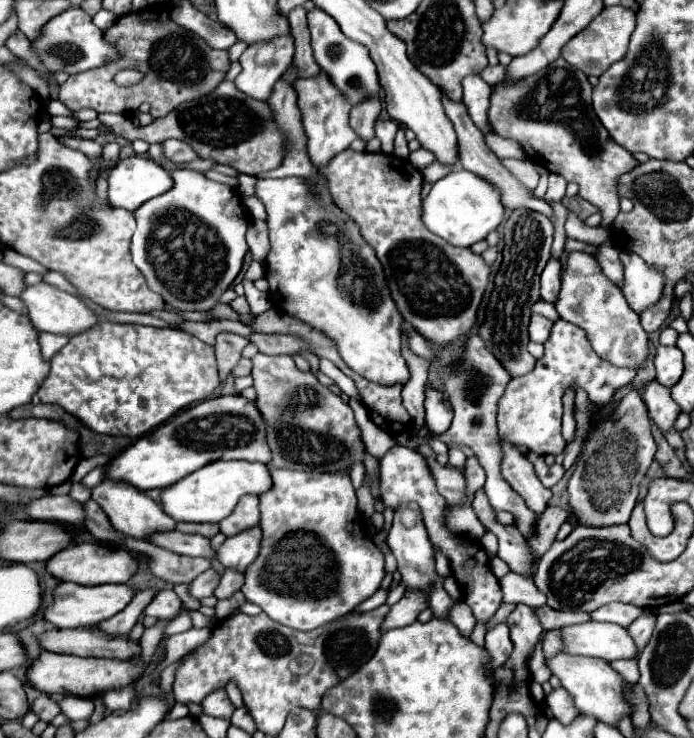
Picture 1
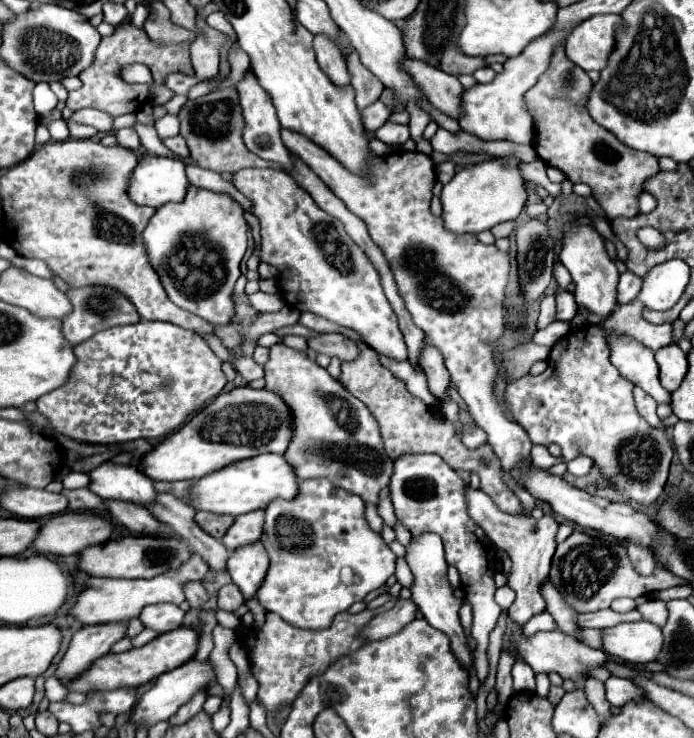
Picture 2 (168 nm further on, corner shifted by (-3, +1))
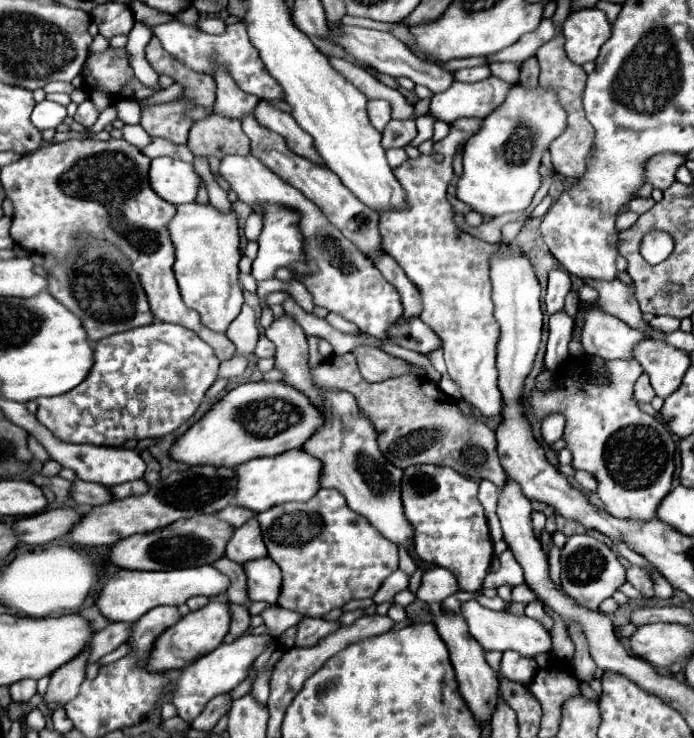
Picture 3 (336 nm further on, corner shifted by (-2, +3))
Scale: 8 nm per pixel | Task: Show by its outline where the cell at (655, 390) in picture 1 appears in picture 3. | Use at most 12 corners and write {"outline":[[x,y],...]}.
{"outline":[[579,300],[583,346],[603,360],[633,358],[643,340],[595,304]]}

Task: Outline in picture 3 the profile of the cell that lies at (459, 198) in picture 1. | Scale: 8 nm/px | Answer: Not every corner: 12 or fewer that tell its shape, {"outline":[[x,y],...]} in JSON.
{"outline":[[515,84],[467,140],[457,198],[523,212],[567,112]]}

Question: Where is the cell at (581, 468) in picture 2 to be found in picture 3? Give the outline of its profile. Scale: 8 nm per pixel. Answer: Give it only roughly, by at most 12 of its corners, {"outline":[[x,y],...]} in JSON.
{"outline":[[583,470],[575,472],[575,480],[585,492],[597,490],[595,478]]}

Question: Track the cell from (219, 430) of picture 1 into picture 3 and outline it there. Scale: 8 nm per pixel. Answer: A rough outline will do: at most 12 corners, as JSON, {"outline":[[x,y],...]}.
{"outline":[[245,382],[171,448],[239,466],[303,444],[323,414],[283,382]]}

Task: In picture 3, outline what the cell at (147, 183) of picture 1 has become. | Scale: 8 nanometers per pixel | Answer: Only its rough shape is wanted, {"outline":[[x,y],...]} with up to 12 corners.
{"outline":[[151,162],[151,186],[179,206],[197,198],[201,178],[193,164]]}

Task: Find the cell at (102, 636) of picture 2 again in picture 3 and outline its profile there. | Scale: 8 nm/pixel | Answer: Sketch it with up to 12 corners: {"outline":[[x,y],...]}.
{"outline":[[89,648],[51,674],[43,702],[65,706],[85,680]]}

